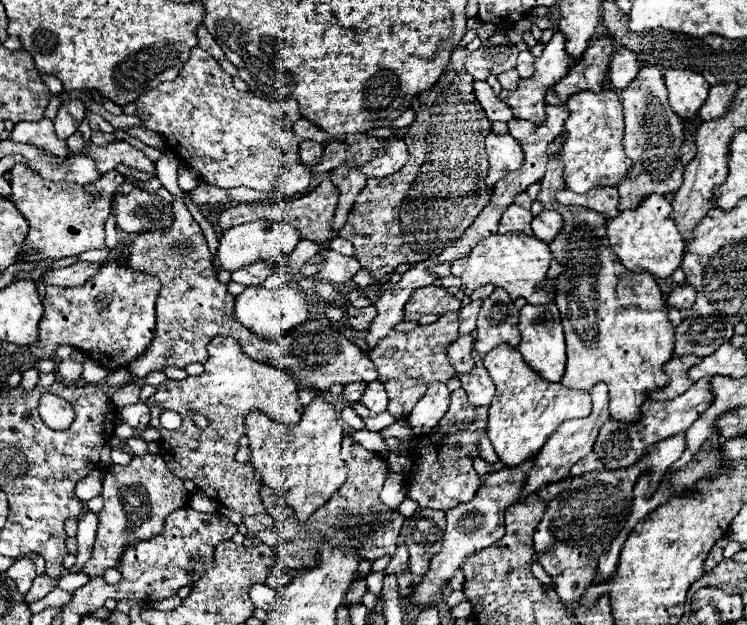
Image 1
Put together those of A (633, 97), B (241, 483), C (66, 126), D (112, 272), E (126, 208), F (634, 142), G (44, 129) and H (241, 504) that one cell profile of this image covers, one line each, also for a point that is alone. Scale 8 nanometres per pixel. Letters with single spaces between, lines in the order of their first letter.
A F
B H
C
D
E
G

